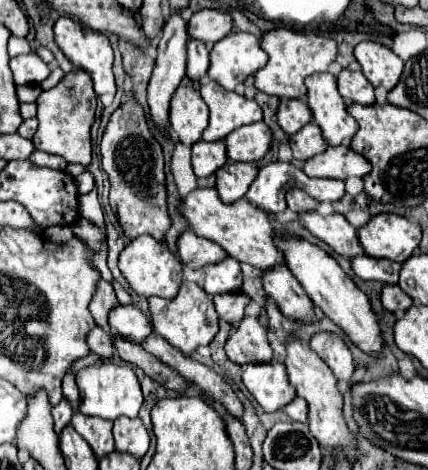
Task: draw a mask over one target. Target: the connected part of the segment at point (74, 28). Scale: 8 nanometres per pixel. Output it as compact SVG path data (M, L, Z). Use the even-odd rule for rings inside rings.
M59 17L59 21L53 27L53 33L55 33L55 43L63 51L63 55L77 69L83 69L85 73L89 73L89 77L95 83L95 93L97 95L105 95L105 93L115 95L115 79L113 79L113 71L111 71L113 49L111 49L111 43L109 43L107 35L103 35L99 31L91 31L89 27L81 25L79 21L75 21L71 17Z

